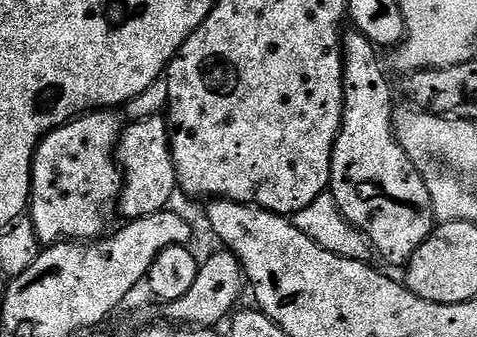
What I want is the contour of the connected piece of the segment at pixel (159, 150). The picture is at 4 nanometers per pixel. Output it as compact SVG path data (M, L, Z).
M162 114L131 121L118 138L116 151L118 169L122 172L122 193L116 203L123 219L152 216L167 209L178 190L178 177L170 147L170 124Z

